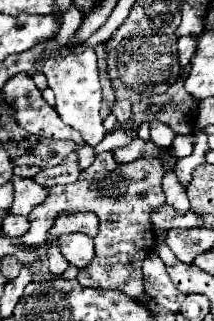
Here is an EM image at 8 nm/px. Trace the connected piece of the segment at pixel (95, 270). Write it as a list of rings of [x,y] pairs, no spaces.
[[[101,152],[95,162],[81,170],[77,182],[47,188],[47,198],[31,210],[29,230],[19,238],[27,248],[41,248],[47,244],[47,232],[61,214],[93,212],[99,218],[99,234],[95,236],[95,260],[79,270],[77,282],[89,288],[119,288],[131,298],[143,294],[141,264],[155,246],[155,230],[151,214],[165,204],[161,178],[165,170],[157,158],[141,158],[119,164],[113,152]]]

